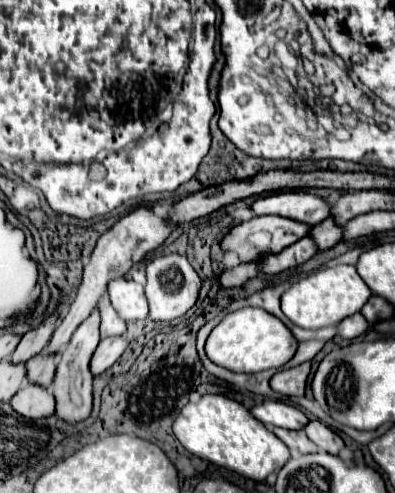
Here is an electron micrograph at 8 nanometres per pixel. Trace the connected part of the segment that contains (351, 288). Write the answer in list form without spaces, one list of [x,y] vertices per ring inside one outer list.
[[[338,264],[338,266],[319,268],[308,274],[306,278],[292,284],[282,294],[282,312],[284,316],[300,326],[300,328],[324,328],[338,324],[342,318],[360,312],[366,300],[372,296],[370,288],[358,276],[354,266]]]

